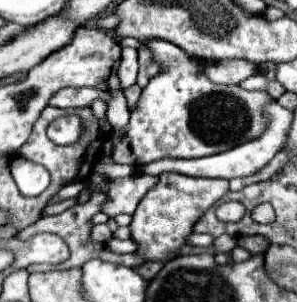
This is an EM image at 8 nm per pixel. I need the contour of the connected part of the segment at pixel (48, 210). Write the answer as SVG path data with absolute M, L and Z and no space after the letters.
M72 198L72 200L64 200L64 202L60 202L60 204L50 204L50 206L46 206L44 208L44 216L52 216L52 214L60 214L60 212L64 212L64 210L68 210L68 208L72 208L76 204L76 198Z

